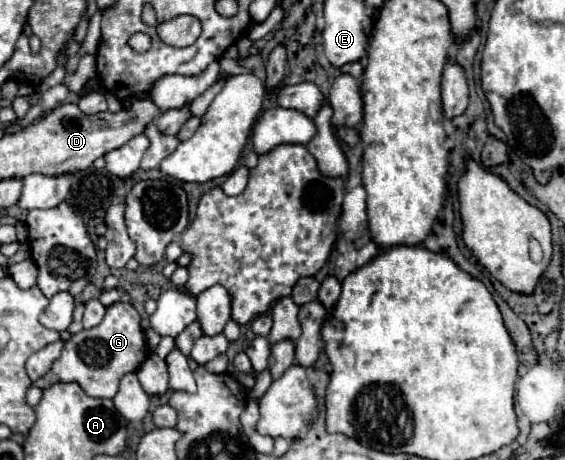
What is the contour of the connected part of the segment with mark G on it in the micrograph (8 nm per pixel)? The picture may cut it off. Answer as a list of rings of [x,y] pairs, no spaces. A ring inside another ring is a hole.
[[[114,303],[106,309],[106,317],[100,325],[74,333],[62,349],[62,355],[52,363],[52,369],[36,379],[32,385],[38,389],[50,387],[56,381],[76,381],[90,397],[112,399],[118,391],[122,375],[136,371],[146,359],[148,347],[144,341],[144,329],[140,325],[140,315],[130,303]]]

